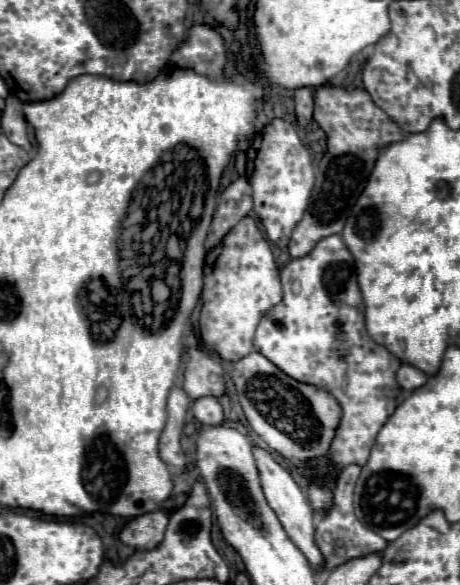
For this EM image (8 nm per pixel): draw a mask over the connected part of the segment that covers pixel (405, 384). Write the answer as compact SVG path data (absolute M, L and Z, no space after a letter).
M402 364L396 372L396 382L404 392L412 392L412 390L420 388L422 384L426 384L426 380L428 380L428 376L410 364Z

